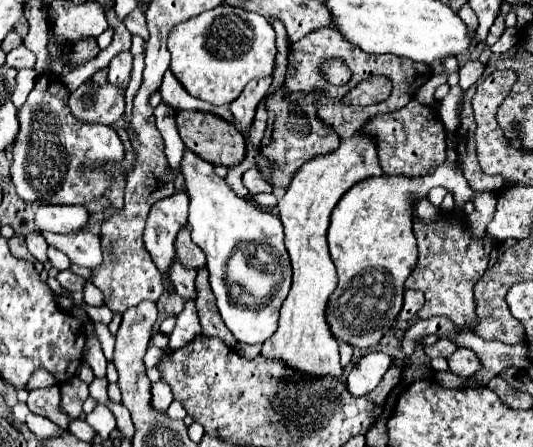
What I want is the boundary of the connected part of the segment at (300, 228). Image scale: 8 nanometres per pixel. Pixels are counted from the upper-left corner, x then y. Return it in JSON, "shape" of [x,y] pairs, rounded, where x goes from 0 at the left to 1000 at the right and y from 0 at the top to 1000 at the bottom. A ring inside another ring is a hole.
{"shape":[[[670,300],[655,313],[644,313],[629,340],[572,362],[572,371],[550,394],[535,438],[520,452],[523,492],[531,497],[535,519],[535,555],[550,591],[550,635],[527,685],[523,734],[493,770],[490,796],[505,805],[527,805],[538,823],[576,841],[640,841],[644,823],[636,814],[636,765],[625,756],[610,716],[614,667],[632,640],[632,609],[614,550],[617,483],[659,416],[715,389],[704,318],[692,304]]]}

